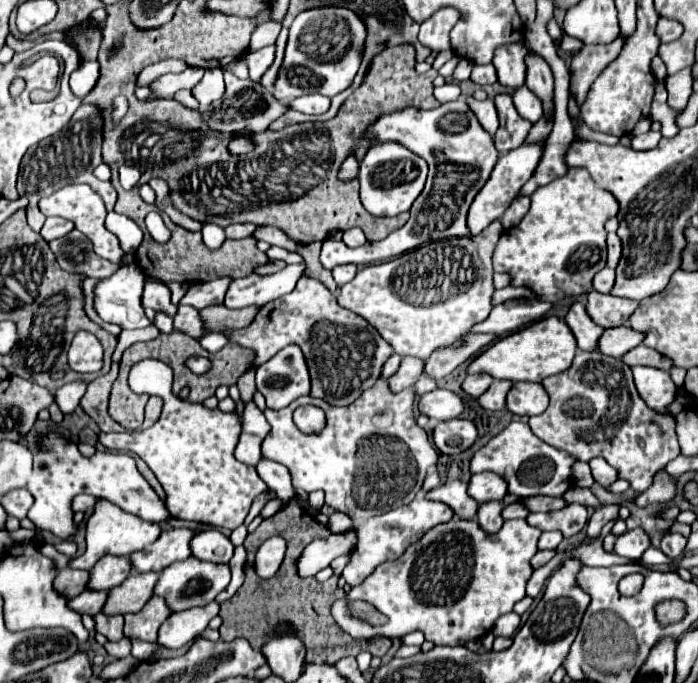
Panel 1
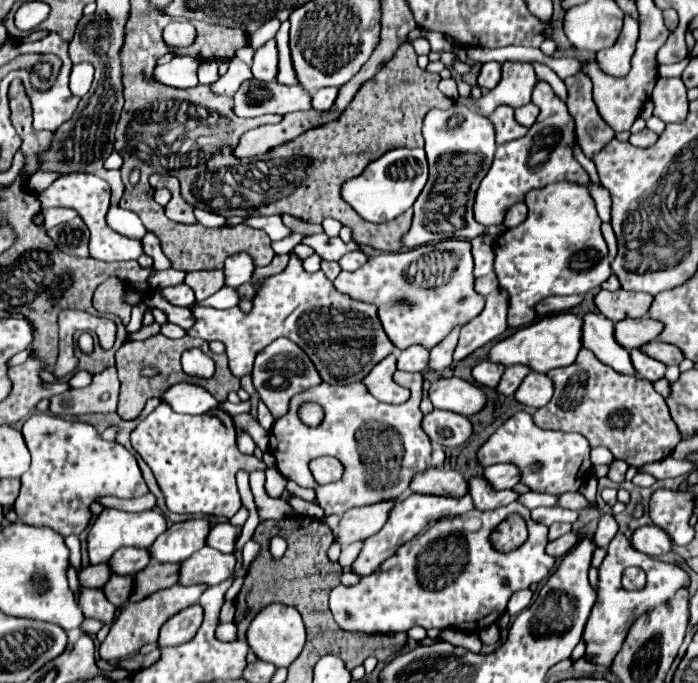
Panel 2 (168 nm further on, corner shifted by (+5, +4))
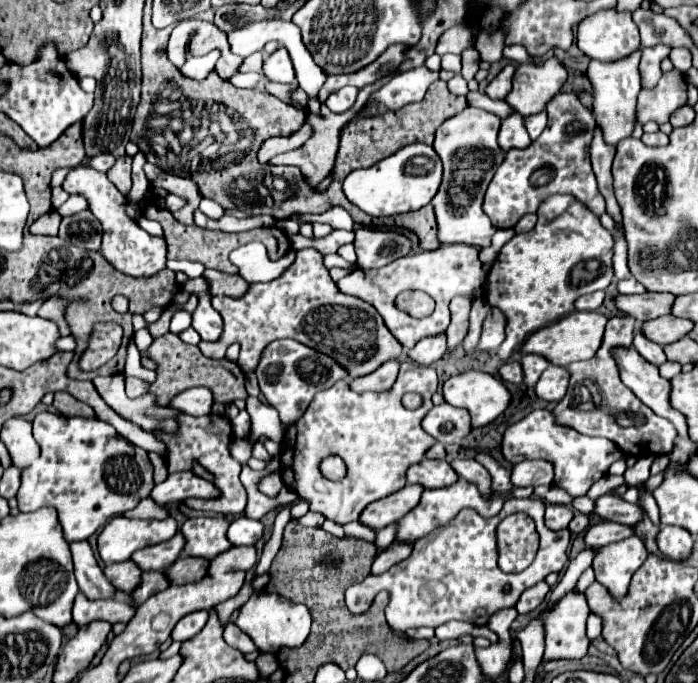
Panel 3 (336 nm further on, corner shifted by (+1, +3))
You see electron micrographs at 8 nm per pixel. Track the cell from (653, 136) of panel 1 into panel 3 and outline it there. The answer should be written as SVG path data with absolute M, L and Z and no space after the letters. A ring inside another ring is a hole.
M656 131L656 133L644 133L644 135L642 135L642 141L644 141L646 145L658 147L658 145L666 145L666 143L668 143L668 135L662 133L662 131Z

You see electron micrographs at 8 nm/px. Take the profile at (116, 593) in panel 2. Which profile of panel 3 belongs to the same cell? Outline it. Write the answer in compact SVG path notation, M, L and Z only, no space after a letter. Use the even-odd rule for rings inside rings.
M148 571L148 573L142 573L142 583L130 593L130 599L132 599L134 607L138 607L148 597L152 597L154 593L158 593L166 587L168 587L168 581L164 577L164 571Z

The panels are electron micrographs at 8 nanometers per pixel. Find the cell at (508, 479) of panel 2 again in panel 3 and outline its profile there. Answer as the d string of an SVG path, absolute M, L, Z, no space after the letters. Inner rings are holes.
M522 461L512 467L512 485L514 487L536 487L536 485L550 485L554 471L550 469L548 461Z

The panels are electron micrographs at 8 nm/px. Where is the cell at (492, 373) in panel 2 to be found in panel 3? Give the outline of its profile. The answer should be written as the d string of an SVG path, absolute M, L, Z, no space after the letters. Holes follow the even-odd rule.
M506 361L500 369L498 369L498 377L506 383L522 383L522 367L518 361Z

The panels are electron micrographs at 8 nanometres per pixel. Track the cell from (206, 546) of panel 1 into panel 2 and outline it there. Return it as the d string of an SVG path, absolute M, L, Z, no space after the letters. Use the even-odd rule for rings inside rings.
M230 522L216 524L208 534L208 546L216 548L220 552L234 552L240 532L242 532L242 526L232 526Z

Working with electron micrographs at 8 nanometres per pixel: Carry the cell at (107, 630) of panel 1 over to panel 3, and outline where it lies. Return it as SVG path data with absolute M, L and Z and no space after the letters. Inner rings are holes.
M88 541L70 543L70 551L74 557L74 575L80 591L90 601L114 599L114 587L110 585L110 581L106 581L102 569L98 567Z

